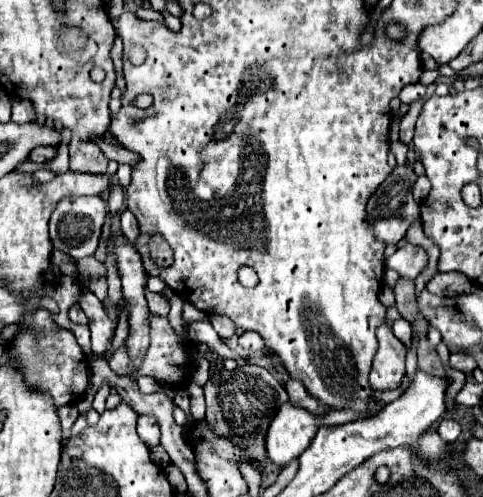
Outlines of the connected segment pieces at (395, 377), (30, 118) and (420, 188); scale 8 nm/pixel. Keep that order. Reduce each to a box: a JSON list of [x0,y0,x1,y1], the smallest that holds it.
[[370,322,406,392],[12,100,36,124],[414,176,430,202]]

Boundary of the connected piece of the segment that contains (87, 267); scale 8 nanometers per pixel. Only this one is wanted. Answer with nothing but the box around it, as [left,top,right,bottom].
[76,255,106,278]

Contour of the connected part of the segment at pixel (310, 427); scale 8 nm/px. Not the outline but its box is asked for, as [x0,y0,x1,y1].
[266,404,330,466]

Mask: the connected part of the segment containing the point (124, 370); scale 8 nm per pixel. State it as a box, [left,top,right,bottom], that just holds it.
[110,346,128,376]

